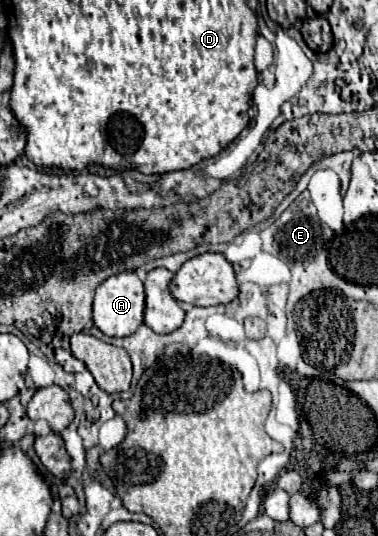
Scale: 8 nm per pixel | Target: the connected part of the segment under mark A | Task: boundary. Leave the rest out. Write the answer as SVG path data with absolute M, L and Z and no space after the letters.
M121 272L117 276L111 276L103 284L99 284L95 292L93 320L95 320L95 326L105 336L117 336L117 338L131 336L143 324L143 310L145 310L143 282L135 272Z

